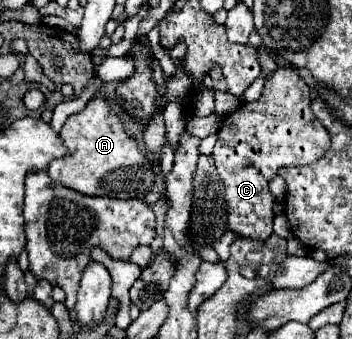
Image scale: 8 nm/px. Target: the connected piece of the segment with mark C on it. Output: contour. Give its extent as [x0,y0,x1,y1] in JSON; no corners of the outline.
[213,65,329,241]

